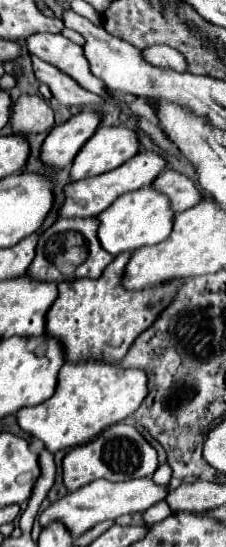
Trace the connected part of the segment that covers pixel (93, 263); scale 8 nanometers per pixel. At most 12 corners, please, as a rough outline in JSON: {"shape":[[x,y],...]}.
{"shape":[[59,218],[27,274],[99,278],[113,260],[97,218]]}

